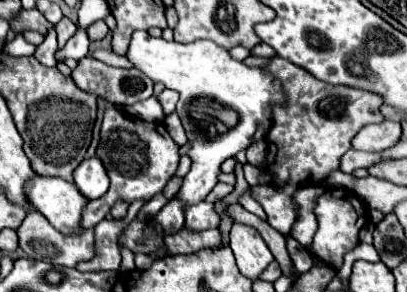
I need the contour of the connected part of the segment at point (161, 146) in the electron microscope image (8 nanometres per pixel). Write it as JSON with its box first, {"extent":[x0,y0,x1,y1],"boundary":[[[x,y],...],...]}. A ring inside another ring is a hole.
{"extent":[82,107,180,229],"boundary":[[[108,107],[104,113],[104,121],[100,129],[100,145],[96,155],[108,171],[110,189],[100,199],[88,203],[88,209],[84,209],[82,215],[82,227],[84,229],[96,227],[102,219],[106,219],[106,215],[118,201],[132,205],[134,201],[150,201],[154,195],[162,193],[164,185],[178,169],[178,161],[180,161],[178,151],[180,147],[168,135],[164,123],[148,123],[142,121],[140,117],[120,113],[116,107]]]}

